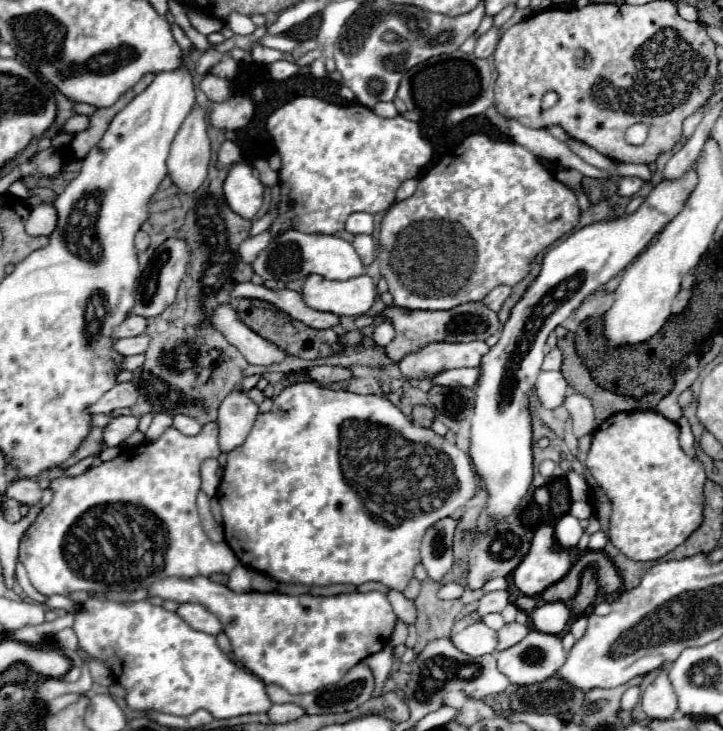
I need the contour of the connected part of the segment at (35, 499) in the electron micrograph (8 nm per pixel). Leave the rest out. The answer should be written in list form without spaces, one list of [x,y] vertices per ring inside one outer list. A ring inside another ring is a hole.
[[[19,480],[19,482],[11,482],[7,486],[7,496],[21,504],[27,504],[27,506],[39,504],[41,494],[43,494],[43,490],[39,488],[37,480]]]

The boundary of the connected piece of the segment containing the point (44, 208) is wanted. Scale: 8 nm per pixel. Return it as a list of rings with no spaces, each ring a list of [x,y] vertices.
[[[39,204],[31,208],[29,220],[25,224],[27,234],[31,236],[49,236],[57,224],[57,212],[51,204]]]

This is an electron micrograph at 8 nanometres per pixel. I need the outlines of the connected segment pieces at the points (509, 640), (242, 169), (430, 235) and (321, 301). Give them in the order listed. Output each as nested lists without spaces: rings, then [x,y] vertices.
[[[511,622],[511,624],[505,624],[501,630],[499,630],[499,644],[497,644],[497,650],[505,650],[505,648],[511,648],[513,644],[517,644],[519,640],[523,640],[529,632],[529,626],[523,626],[523,624],[517,624],[517,622]]]
[[[233,164],[229,176],[225,180],[225,200],[233,212],[243,218],[255,218],[263,204],[265,186],[259,178],[253,176],[251,166],[247,164]]]
[[[471,134],[469,138],[465,138],[455,152],[443,156],[435,166],[431,166],[427,170],[427,174],[419,180],[419,186],[415,190],[415,194],[403,202],[395,202],[383,216],[381,222],[381,232],[379,232],[379,264],[381,264],[381,276],[389,282],[389,292],[395,298],[395,306],[399,308],[407,308],[407,310],[449,310],[455,308],[459,304],[465,302],[475,302],[475,300],[483,300],[487,296],[489,290],[493,290],[499,284],[507,284],[513,286],[517,282],[521,282],[529,268],[531,262],[535,260],[535,256],[551,246],[557,238],[561,238],[563,234],[571,232],[575,226],[579,224],[579,206],[577,206],[577,196],[575,192],[561,184],[557,178],[551,176],[551,172],[539,162],[539,158],[531,152],[527,152],[527,148],[523,148],[521,144],[515,142],[503,142],[503,140],[491,140],[485,134]]]
[[[311,274],[301,294],[305,304],[315,310],[333,312],[337,316],[361,316],[371,308],[377,288],[367,274],[351,280],[327,280]]]

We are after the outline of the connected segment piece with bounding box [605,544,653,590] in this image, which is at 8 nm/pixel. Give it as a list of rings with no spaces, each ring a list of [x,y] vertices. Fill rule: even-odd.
[[[607,544],[605,552],[613,560],[613,564],[617,566],[617,570],[619,570],[619,574],[623,578],[623,586],[627,590],[635,588],[639,584],[639,580],[643,578],[643,574],[653,566],[653,562],[635,562],[631,558],[625,558],[625,554],[619,548],[615,548],[613,544]]]

